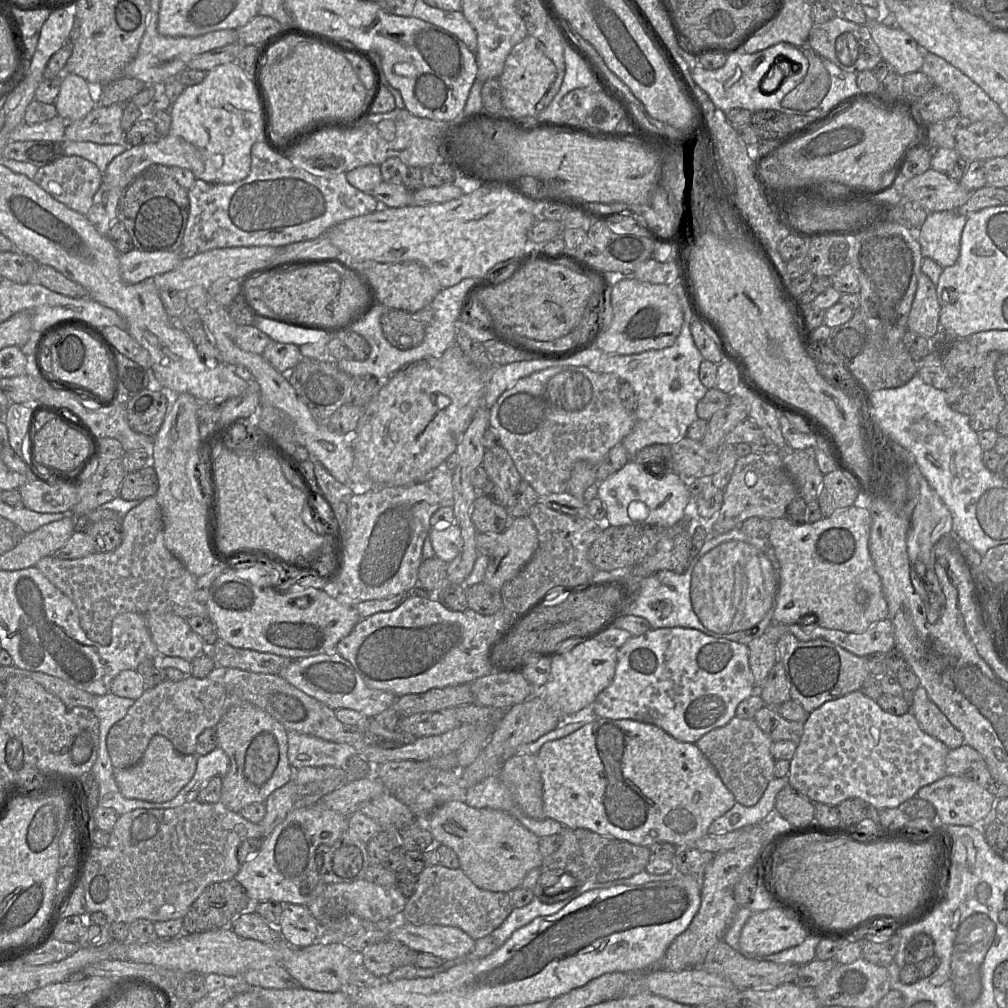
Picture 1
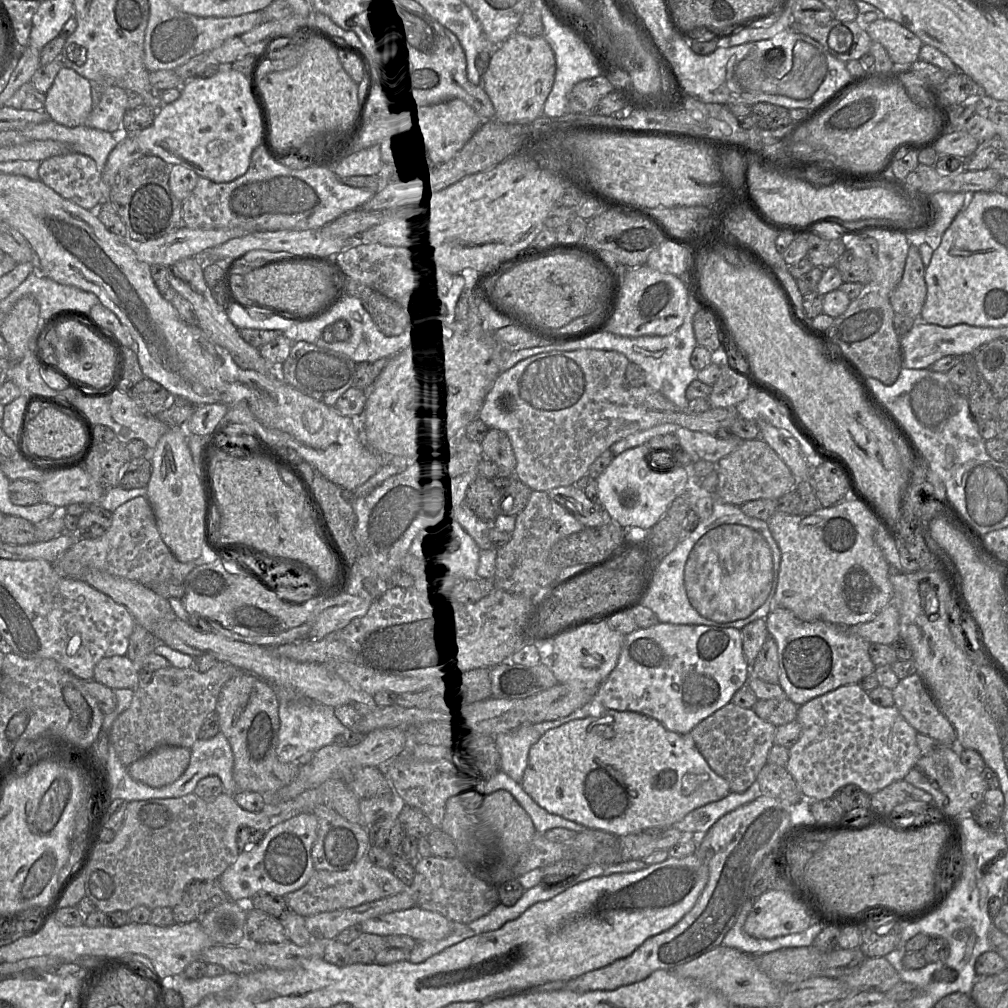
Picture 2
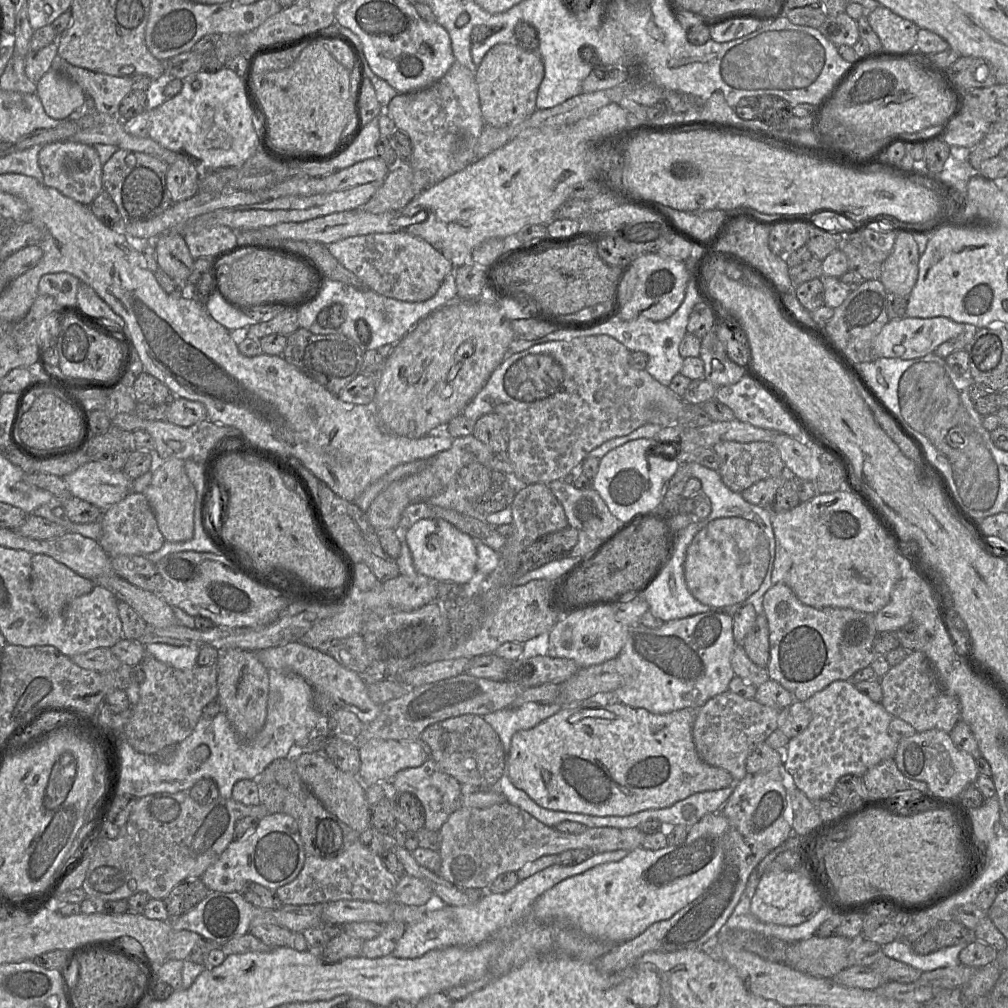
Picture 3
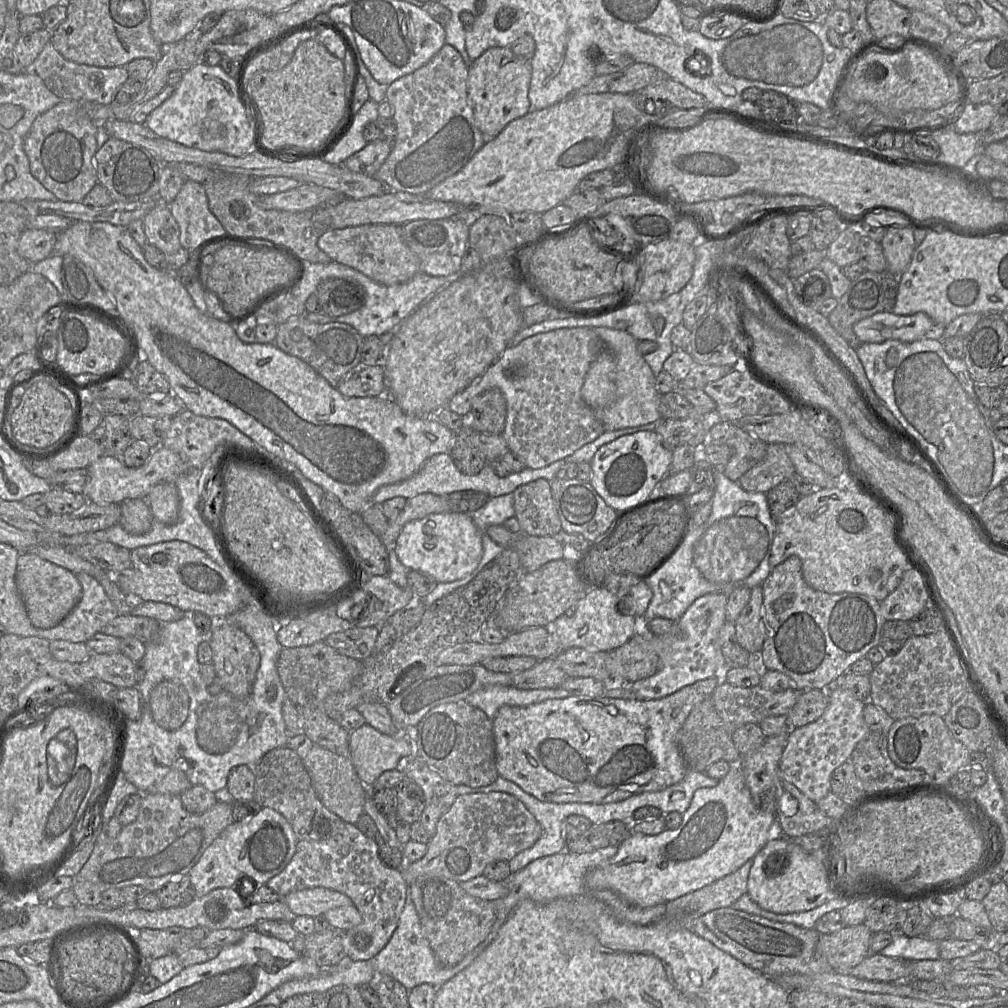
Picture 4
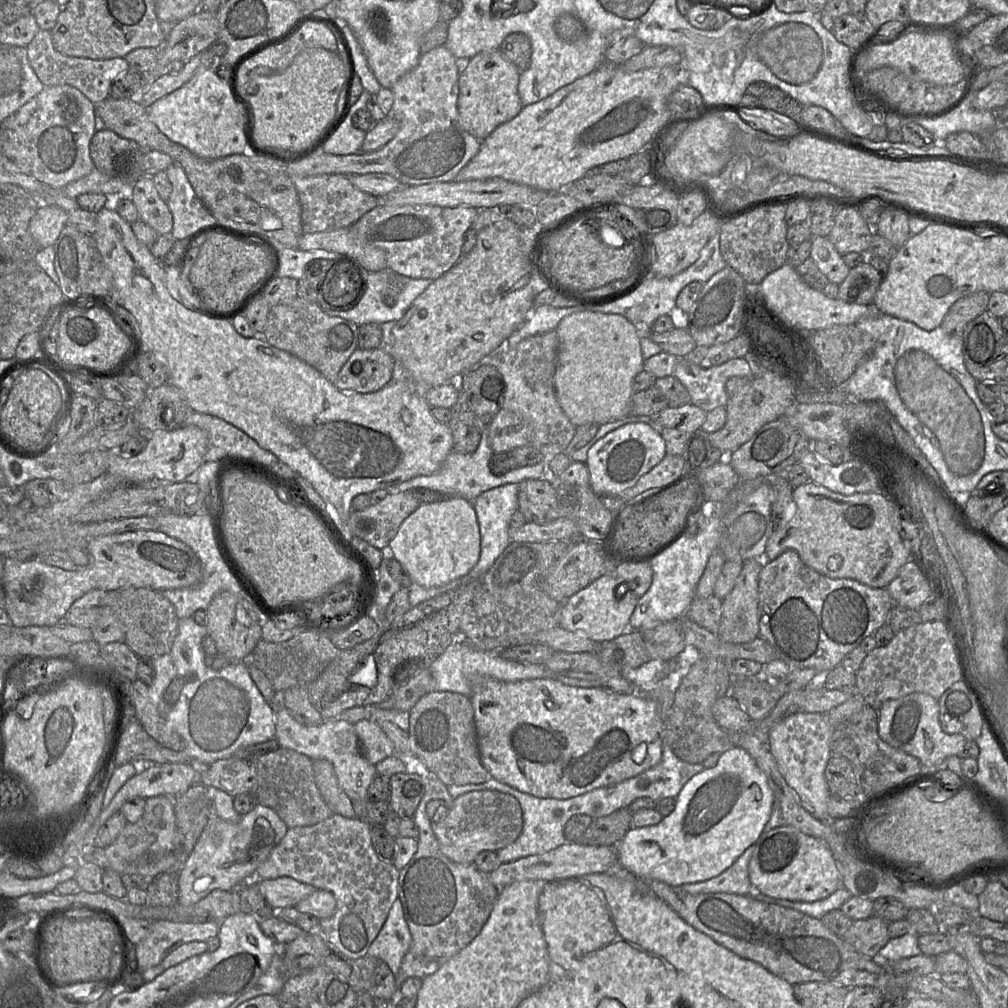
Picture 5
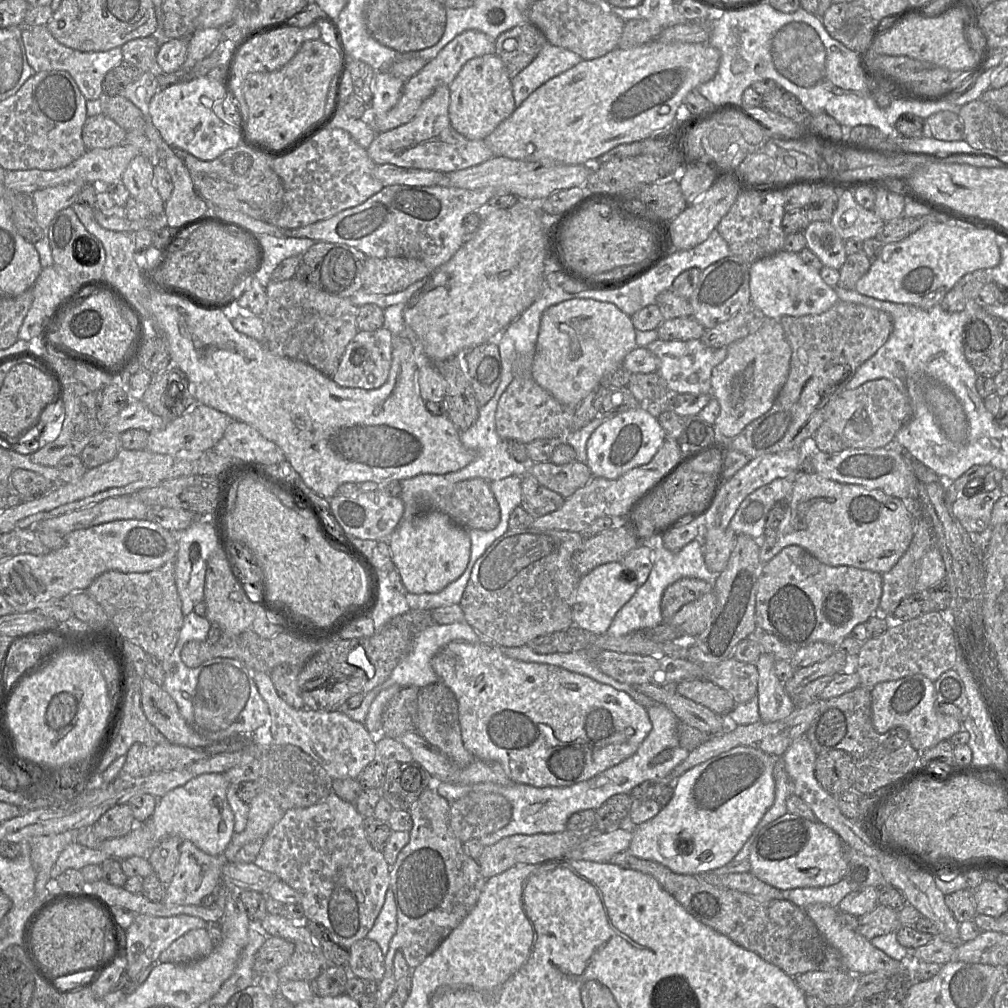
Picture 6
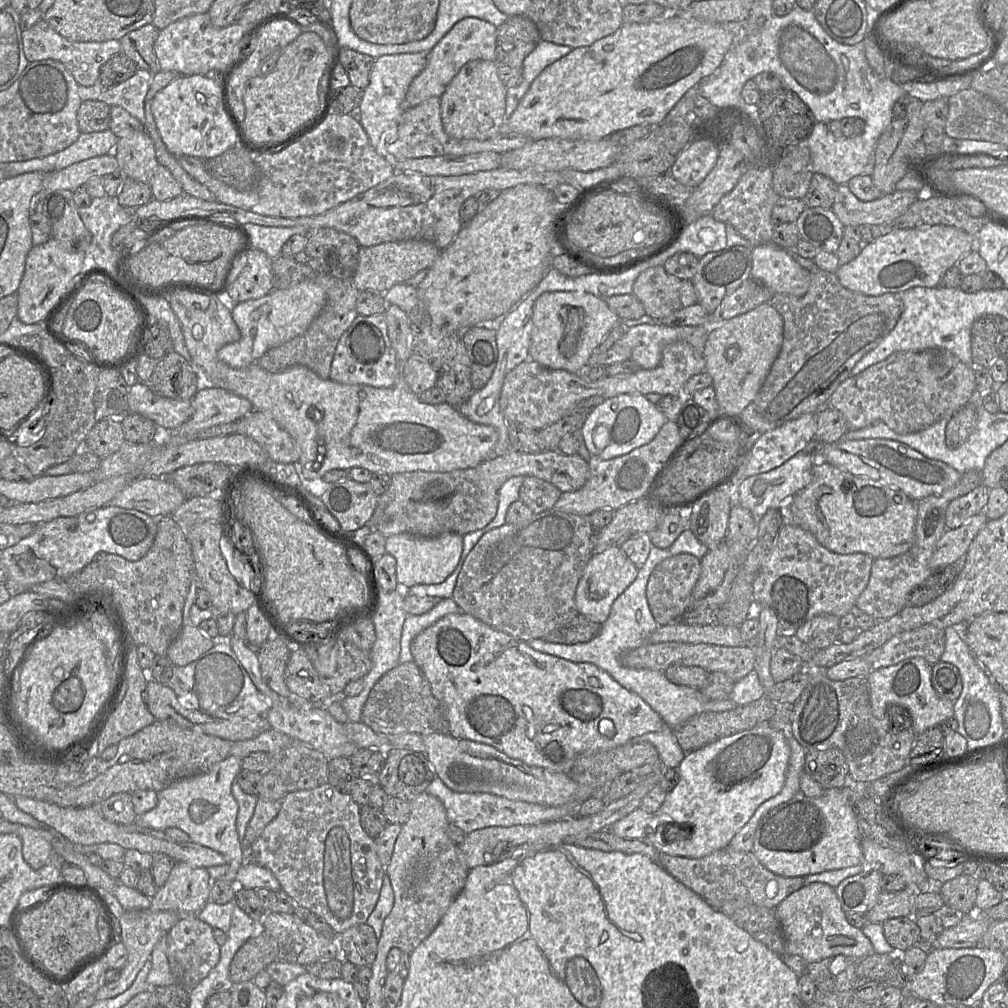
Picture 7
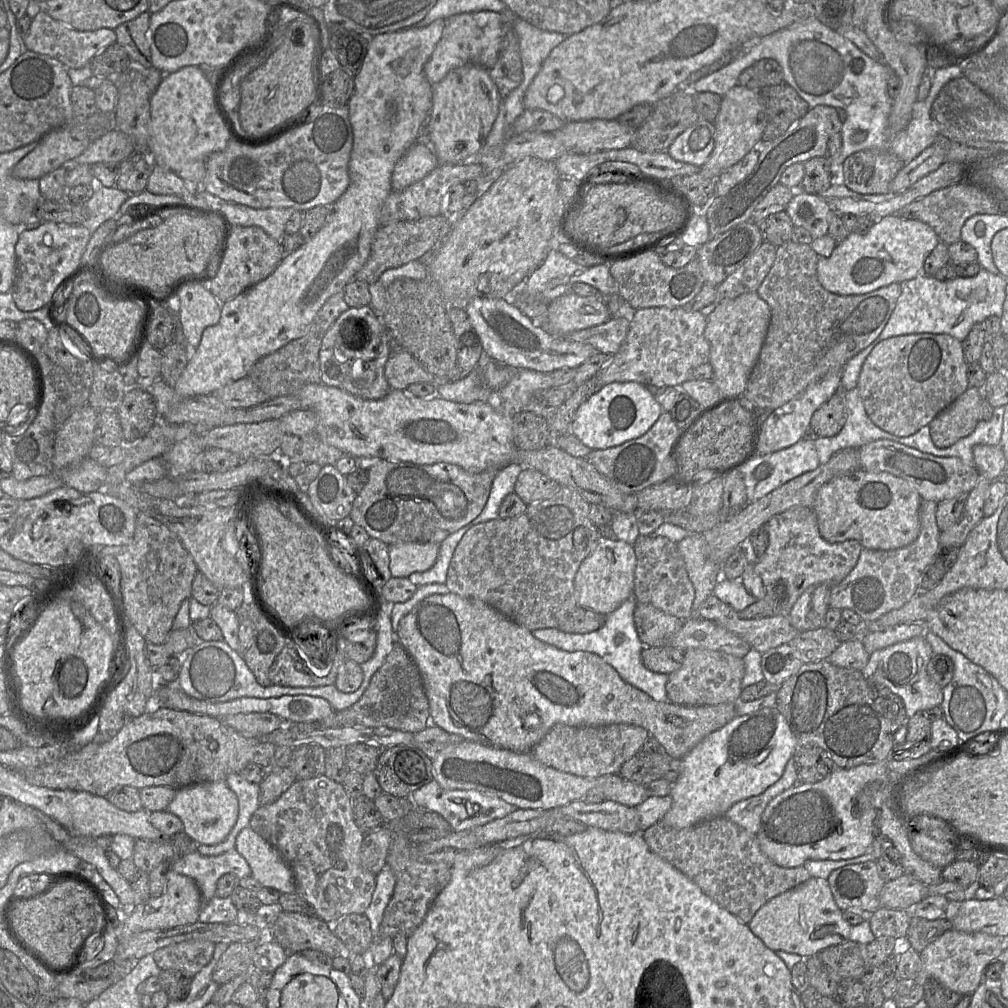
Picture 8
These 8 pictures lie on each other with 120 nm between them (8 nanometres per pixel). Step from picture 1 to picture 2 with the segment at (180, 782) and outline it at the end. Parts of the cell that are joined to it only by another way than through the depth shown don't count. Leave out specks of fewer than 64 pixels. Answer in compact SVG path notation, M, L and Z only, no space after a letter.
M162 745L132 763L130 776L151 787L162 787L176 781L187 769L191 757L189 748Z

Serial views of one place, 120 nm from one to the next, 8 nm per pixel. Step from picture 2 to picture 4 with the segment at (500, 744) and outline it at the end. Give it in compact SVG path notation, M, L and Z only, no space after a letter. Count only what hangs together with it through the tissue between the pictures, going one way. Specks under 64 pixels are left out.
M503 685L484 686L469 695L465 701L483 711L492 720L503 706L528 706L547 699L561 699L570 696L559 687L535 690L522 690Z

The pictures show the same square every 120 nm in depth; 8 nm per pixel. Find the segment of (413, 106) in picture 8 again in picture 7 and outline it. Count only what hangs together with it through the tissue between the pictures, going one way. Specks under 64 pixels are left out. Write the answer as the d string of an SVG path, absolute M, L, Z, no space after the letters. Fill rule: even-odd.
M429 52L383 55L374 60L369 84L362 91L357 110L358 120L369 137L370 144L376 148L380 136L394 125L404 111L404 100L413 79L425 68ZM304 280L287 289L273 289L267 295L254 300L239 302L230 311L239 328L239 340L224 345L218 358L236 369L255 363L268 350L303 334L326 303L324 287L314 280Z

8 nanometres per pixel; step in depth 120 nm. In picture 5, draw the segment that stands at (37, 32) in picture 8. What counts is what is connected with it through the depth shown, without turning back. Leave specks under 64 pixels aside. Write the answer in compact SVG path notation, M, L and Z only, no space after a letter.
M40 29L33 40L26 47L28 60L34 72L44 86L70 85L81 91L94 105L109 97L109 89L112 82L125 73L130 67L125 58L93 60L64 55L58 52L52 41L51 31Z

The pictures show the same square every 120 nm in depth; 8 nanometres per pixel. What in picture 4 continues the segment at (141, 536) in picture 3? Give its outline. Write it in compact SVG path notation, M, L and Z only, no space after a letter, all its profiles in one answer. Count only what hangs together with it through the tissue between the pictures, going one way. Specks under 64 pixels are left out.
M133 498L120 504L119 525L129 534L143 535L152 526L153 517L146 499Z

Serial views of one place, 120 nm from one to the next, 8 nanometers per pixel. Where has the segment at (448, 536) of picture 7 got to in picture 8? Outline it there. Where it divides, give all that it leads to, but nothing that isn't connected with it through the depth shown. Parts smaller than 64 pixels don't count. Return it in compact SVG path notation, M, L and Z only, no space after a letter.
M405 542L389 545L390 571L393 577L408 577L413 572L424 572L436 562L440 544Z

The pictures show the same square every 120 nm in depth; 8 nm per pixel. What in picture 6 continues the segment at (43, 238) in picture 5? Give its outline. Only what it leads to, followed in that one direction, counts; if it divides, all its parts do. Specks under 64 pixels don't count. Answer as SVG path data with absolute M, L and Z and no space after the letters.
M69 182L56 187L39 189L31 194L38 225L46 230L57 212L77 202L78 195L85 186L85 182Z

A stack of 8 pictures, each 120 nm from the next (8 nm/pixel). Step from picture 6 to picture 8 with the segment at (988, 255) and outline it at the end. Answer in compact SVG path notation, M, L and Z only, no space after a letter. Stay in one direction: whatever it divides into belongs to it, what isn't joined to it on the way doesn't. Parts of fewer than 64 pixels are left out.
M899 215L882 217L866 233L849 233L828 257L819 256L817 275L821 285L839 295L860 295L891 283L902 283L923 273L924 261L940 242L928 224Z

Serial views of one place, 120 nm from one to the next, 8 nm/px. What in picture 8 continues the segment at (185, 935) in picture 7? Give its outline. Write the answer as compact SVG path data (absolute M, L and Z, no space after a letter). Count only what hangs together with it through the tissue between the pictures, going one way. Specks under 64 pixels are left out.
M186 940L160 948L152 956L161 970L179 970L193 978L208 965L214 951L211 941Z

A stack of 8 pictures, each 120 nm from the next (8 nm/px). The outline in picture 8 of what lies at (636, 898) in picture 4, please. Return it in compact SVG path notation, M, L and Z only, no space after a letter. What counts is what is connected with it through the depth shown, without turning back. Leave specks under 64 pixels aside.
M777 706L737 715L681 758L680 775L670 791L672 805L660 821L683 829L724 816L735 803L757 796L777 782L798 747L797 739Z

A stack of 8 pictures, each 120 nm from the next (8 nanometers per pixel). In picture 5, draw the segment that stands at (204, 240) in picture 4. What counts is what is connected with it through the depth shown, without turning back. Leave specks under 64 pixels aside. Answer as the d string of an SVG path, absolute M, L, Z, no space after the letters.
M173 163L166 171L172 185L167 205L173 217L170 236L186 243L197 232L219 225L212 213L198 199L180 164Z

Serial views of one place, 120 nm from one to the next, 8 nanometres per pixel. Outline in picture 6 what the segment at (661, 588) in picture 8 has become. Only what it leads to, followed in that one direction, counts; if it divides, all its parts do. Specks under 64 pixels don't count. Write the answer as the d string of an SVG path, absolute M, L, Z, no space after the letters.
M681 578L668 586L661 599L663 621L671 618L686 604L713 590L713 583L698 578Z

